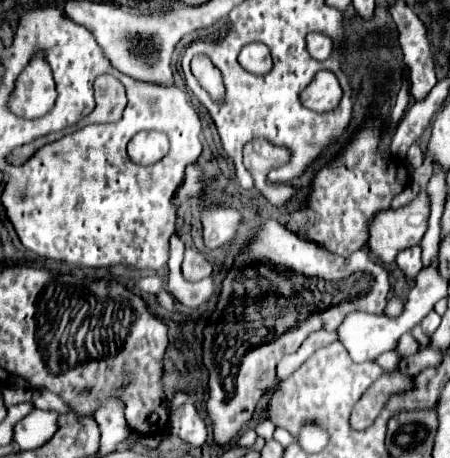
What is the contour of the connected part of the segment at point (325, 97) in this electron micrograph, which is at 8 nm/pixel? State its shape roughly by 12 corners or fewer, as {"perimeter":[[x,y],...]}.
{"perimeter":[[319,71],[301,93],[314,111],[333,111],[343,89],[331,71]]}

